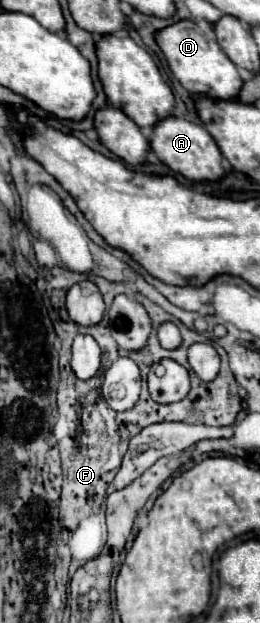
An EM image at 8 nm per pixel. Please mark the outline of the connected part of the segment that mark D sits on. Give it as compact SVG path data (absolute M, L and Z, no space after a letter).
M192 20L174 22L162 30L156 30L154 40L160 46L162 54L166 56L170 72L190 94L206 94L222 100L232 100L238 96L242 88L242 78L236 66L222 52L218 42L208 32L204 32L198 24L194 24Z

